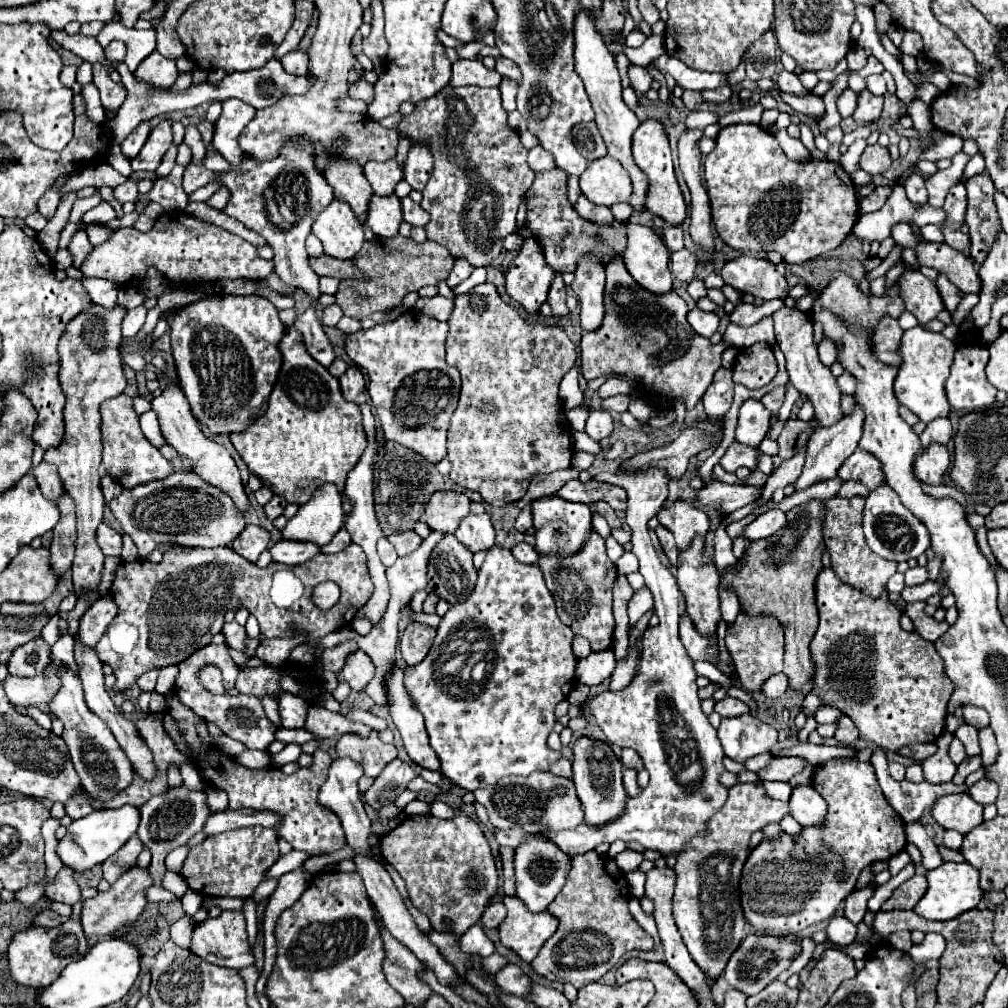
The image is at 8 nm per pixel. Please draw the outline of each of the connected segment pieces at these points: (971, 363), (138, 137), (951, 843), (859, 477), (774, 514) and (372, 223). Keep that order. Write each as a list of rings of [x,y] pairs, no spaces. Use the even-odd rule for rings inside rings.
[[[960,346],[956,350],[946,380],[946,396],[952,410],[984,410],[994,404],[996,388],[986,380],[986,362],[986,346]]]
[[[142,122],[142,124],[122,142],[122,154],[128,154],[128,158],[134,158],[134,156],[140,152],[140,148],[144,146],[148,134],[150,134],[150,124],[148,124],[148,122]]]
[[[946,830],[946,832],[944,832],[944,846],[946,846],[946,848],[958,850],[960,844],[962,844],[962,834],[960,834],[960,832],[956,832],[956,830]]]
[[[856,448],[856,452],[852,456],[848,456],[848,460],[840,466],[840,478],[842,480],[856,480],[860,484],[864,484],[868,490],[876,488],[878,484],[884,484],[884,474],[882,474],[882,468],[880,468],[880,462]]]
[[[768,510],[744,528],[744,536],[748,540],[762,540],[776,534],[784,524],[786,524],[786,514],[782,510]]]
[[[396,194],[370,198],[364,224],[376,236],[390,236],[390,238],[396,236],[400,222],[402,222],[402,210],[400,210],[400,200]]]

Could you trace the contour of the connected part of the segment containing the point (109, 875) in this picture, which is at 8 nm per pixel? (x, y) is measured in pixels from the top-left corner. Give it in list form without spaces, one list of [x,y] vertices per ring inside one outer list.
[[[134,834],[128,842],[126,842],[126,846],[122,846],[116,853],[114,853],[108,860],[104,860],[104,864],[102,864],[102,868],[104,868],[104,878],[112,884],[112,882],[116,882],[128,868],[132,868],[134,866],[134,862],[136,862],[136,856],[139,856],[140,852],[142,852],[142,842],[140,842],[140,838]]]

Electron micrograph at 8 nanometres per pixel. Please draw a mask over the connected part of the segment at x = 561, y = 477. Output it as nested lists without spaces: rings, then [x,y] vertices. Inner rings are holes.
[[[568,468],[568,470],[556,470],[556,472],[550,472],[550,474],[540,474],[536,476],[530,486],[528,486],[528,494],[524,498],[520,498],[514,506],[518,508],[524,508],[528,502],[534,502],[538,498],[544,498],[544,496],[550,496],[552,492],[556,492],[558,488],[562,488],[562,484],[566,480],[572,480],[572,478],[578,478],[578,470],[576,468]]]

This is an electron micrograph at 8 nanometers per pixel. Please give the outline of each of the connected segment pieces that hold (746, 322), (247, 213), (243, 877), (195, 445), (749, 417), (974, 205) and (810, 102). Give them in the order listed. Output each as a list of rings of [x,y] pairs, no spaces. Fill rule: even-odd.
[[[776,298],[776,300],[768,300],[760,306],[754,306],[754,304],[740,304],[734,308],[734,312],[730,314],[730,322],[736,324],[736,326],[752,326],[756,324],[760,318],[766,318],[766,316],[772,316],[776,310],[782,308],[782,300]]]
[[[298,136],[292,140],[292,144],[284,144],[280,148],[280,156],[272,160],[256,160],[254,156],[244,154],[238,164],[232,164],[228,172],[210,172],[198,164],[190,164],[184,170],[184,192],[192,194],[194,190],[206,186],[208,182],[218,182],[222,188],[228,188],[230,200],[224,208],[224,212],[236,220],[240,220],[248,230],[254,230],[260,234],[268,246],[274,250],[274,272],[278,278],[292,286],[300,288],[310,296],[308,310],[296,318],[294,326],[304,336],[304,344],[314,360],[324,364],[326,368],[336,358],[332,344],[328,342],[324,328],[318,320],[314,304],[320,298],[318,288],[318,274],[308,264],[308,254],[304,248],[304,240],[310,234],[310,226],[316,220],[316,216],[332,202],[334,192],[332,186],[324,180],[324,174],[316,168],[316,160],[312,160],[312,144],[308,138]]]
[[[238,828],[216,836],[208,836],[202,844],[190,848],[182,876],[188,886],[206,896],[252,896],[254,888],[264,880],[264,872],[280,858],[278,836],[274,828]]]
[[[170,386],[166,388],[158,398],[152,400],[152,410],[158,414],[158,420],[160,420],[160,428],[164,432],[164,438],[170,446],[176,448],[176,452],[180,456],[186,456],[194,462],[194,472],[208,484],[220,488],[222,492],[228,492],[228,496],[232,496],[238,512],[244,516],[248,512],[248,496],[244,492],[244,486],[240,482],[240,472],[232,460],[232,456],[228,454],[228,450],[222,446],[222,444],[216,444],[214,440],[206,438],[202,434],[202,430],[198,428],[198,422],[196,418],[192,416],[190,412],[190,404],[186,400],[186,396],[182,394],[182,390],[178,386]]]
[[[744,400],[738,412],[738,426],[736,426],[736,440],[740,444],[748,444],[758,448],[764,440],[766,430],[770,426],[770,412],[764,408],[760,400]]]
[[[988,172],[976,174],[966,184],[968,190],[968,212],[966,212],[966,226],[970,228],[970,240],[972,240],[972,258],[976,264],[982,264],[982,260],[988,256],[992,242],[996,242],[996,236],[1002,232],[1002,222],[994,204],[994,184],[988,176]]]
[[[782,92],[782,100],[788,106],[792,106],[796,112],[806,114],[812,122],[818,122],[822,118],[822,114],[824,114],[824,102],[818,96],[804,96],[804,98],[800,98],[800,96],[792,96],[792,94],[784,94]]]

